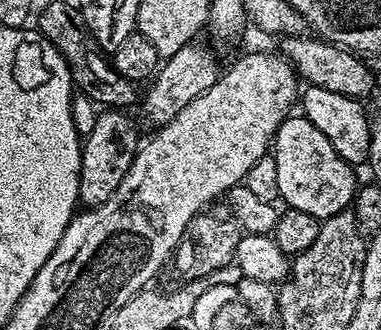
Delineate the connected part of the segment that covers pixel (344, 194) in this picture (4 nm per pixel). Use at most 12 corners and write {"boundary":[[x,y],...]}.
{"boundary":[[306,116],[275,132],[279,200],[322,222],[352,207],[356,169]]}

